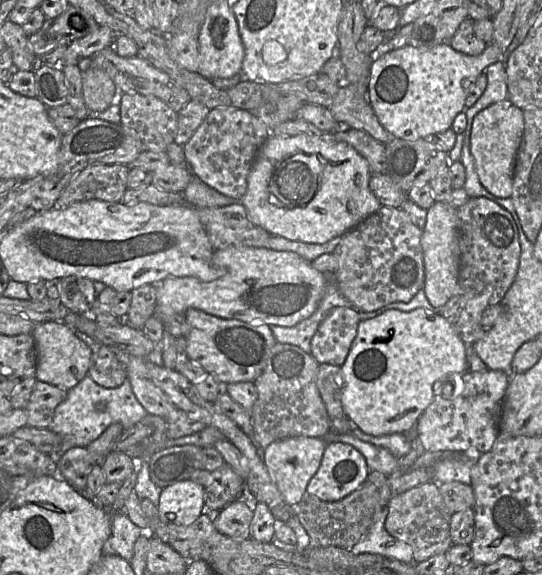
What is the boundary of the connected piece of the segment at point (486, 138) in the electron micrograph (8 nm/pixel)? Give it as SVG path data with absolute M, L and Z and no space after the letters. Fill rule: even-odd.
M509 100L493 103L476 114L473 119L470 151L481 184L499 198L509 198L512 193L516 154L524 132L523 110Z

